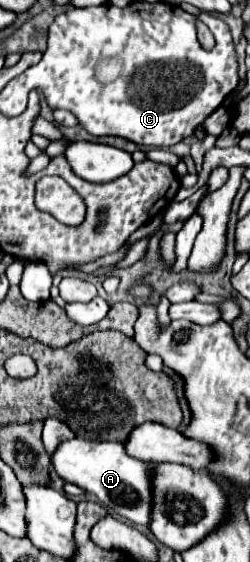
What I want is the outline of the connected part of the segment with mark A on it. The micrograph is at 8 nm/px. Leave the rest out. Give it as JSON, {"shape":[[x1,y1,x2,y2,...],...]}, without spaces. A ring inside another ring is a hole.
{"shape":[[71,438,55,448,51,454,51,464,65,482,71,482,97,496,101,504,119,516,135,524,147,524,151,520,151,464,131,458,121,442]]}

